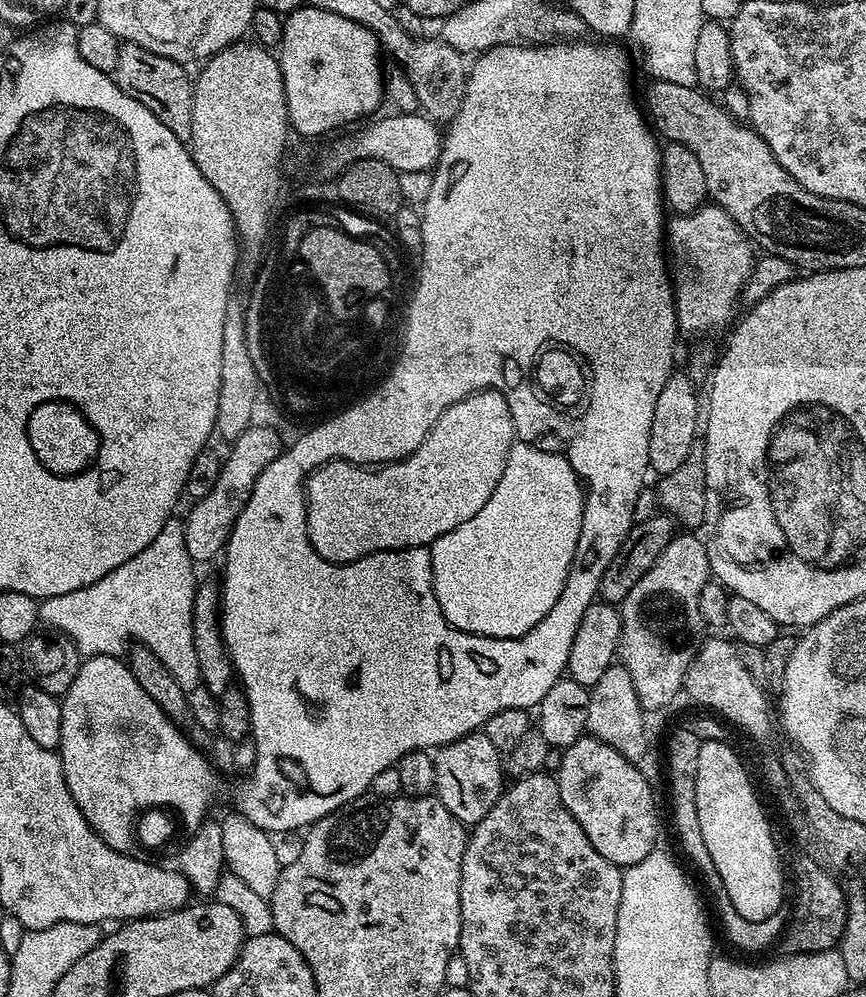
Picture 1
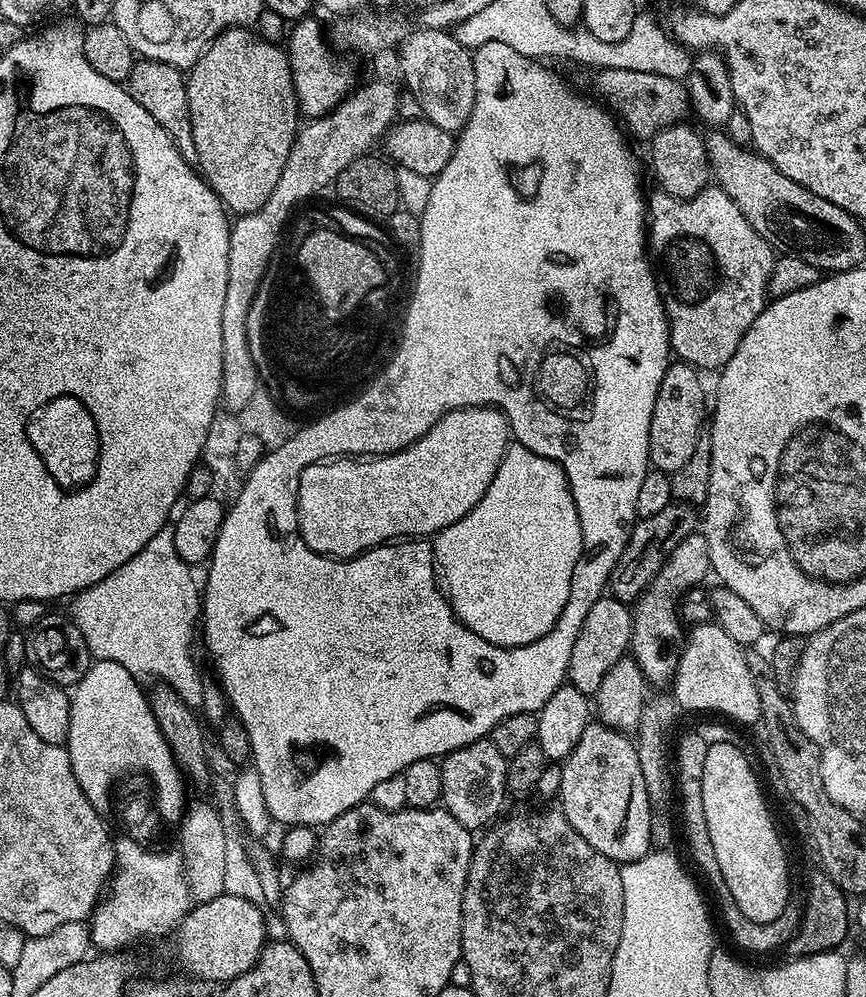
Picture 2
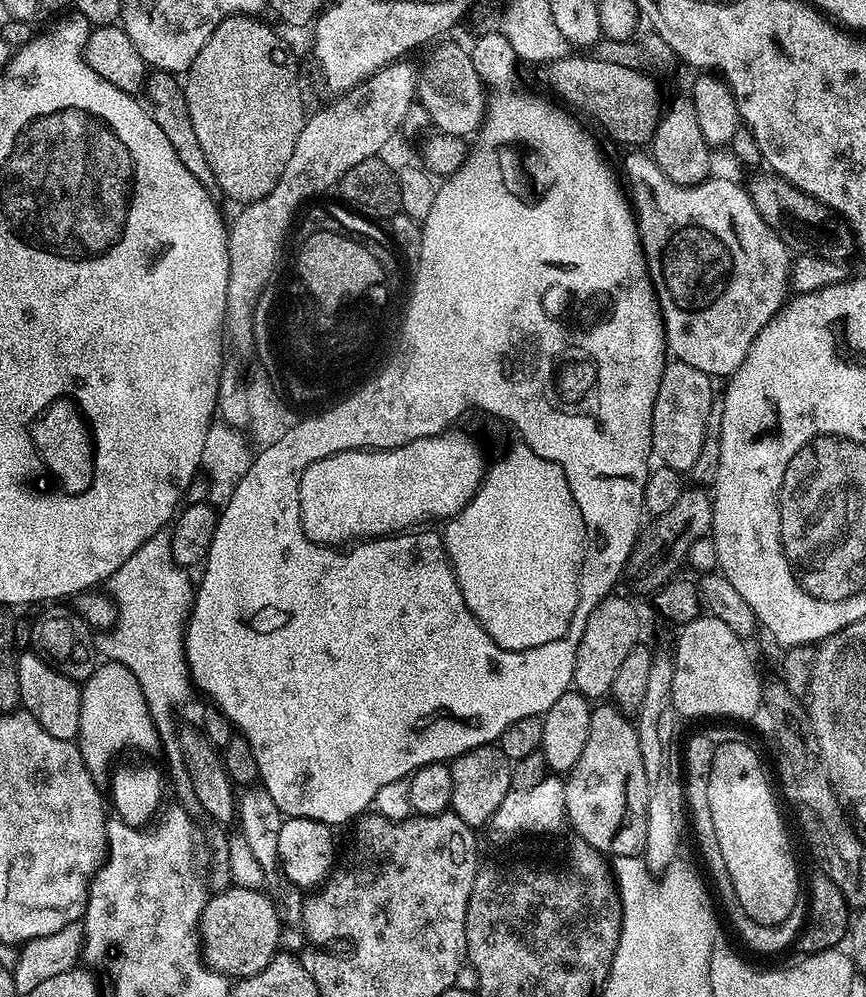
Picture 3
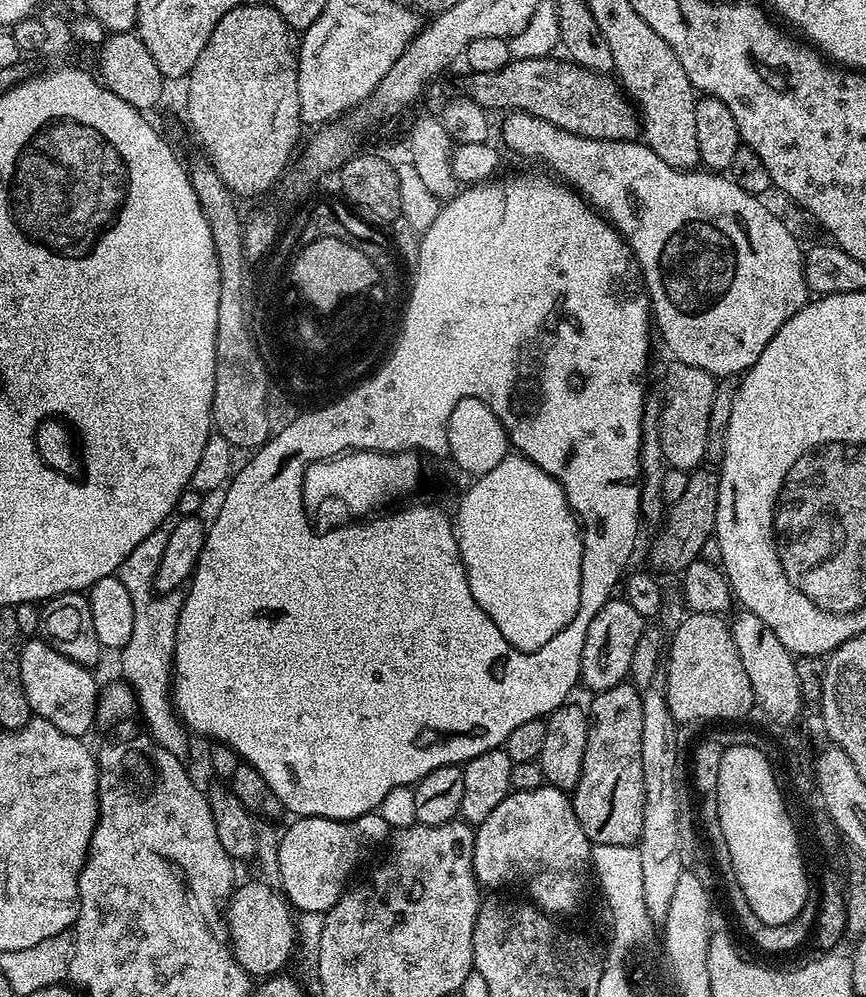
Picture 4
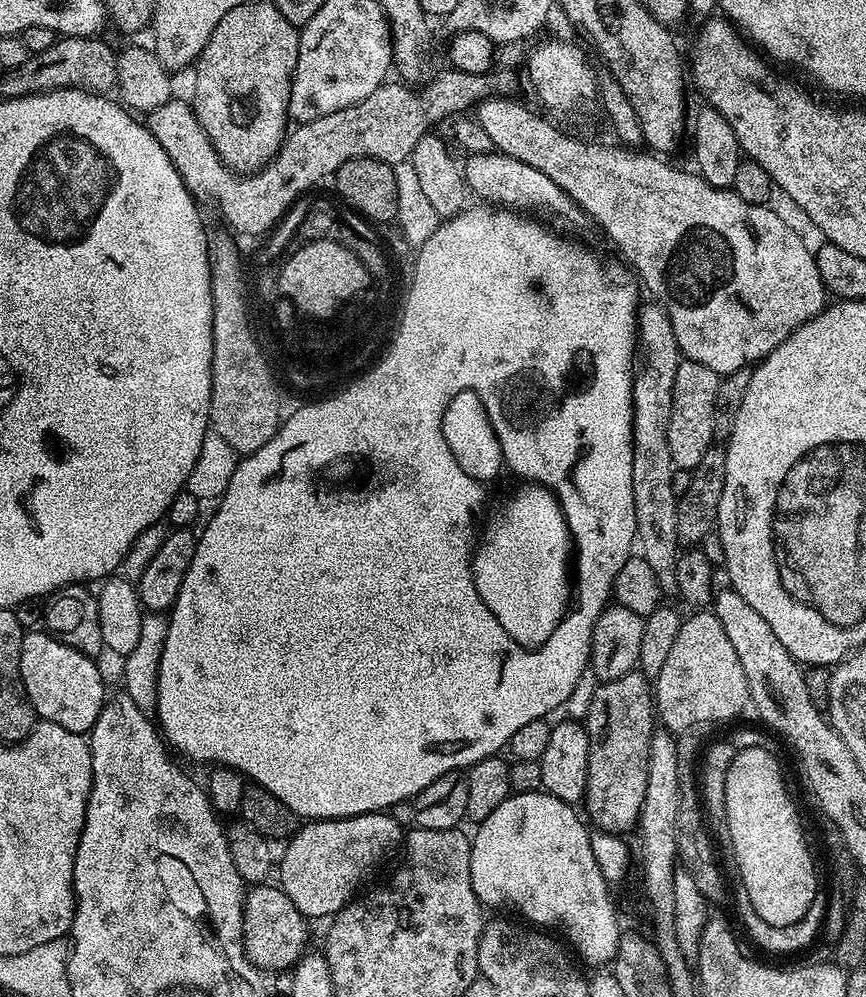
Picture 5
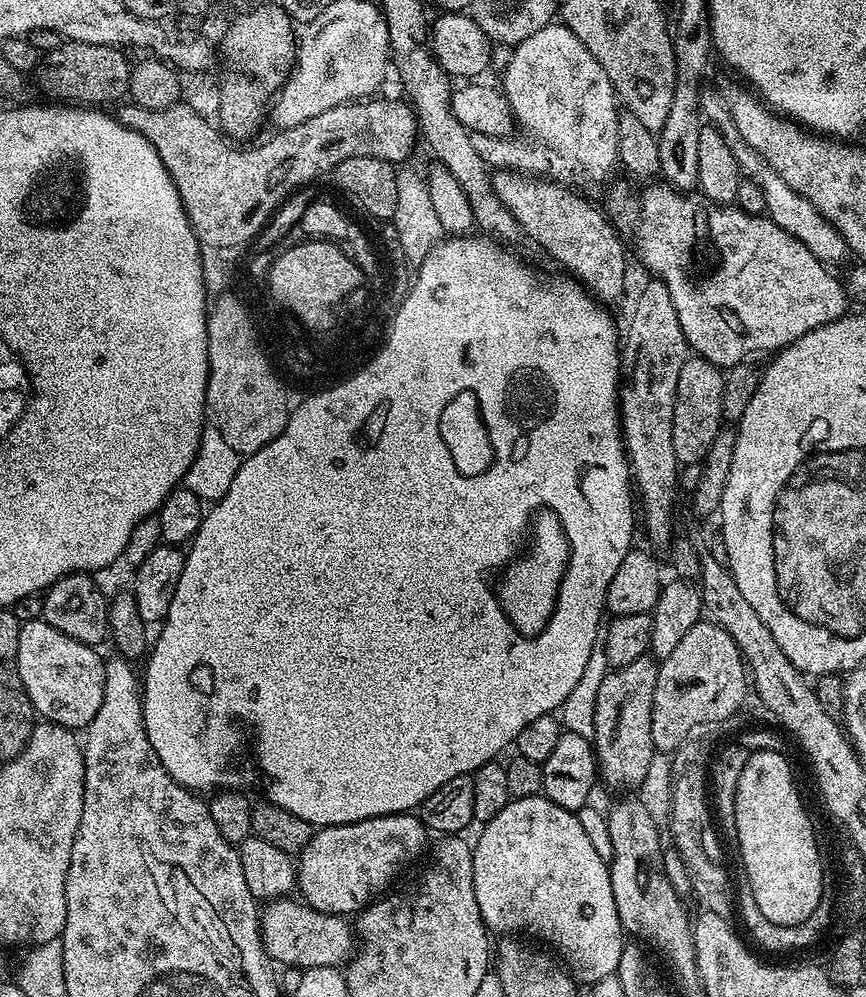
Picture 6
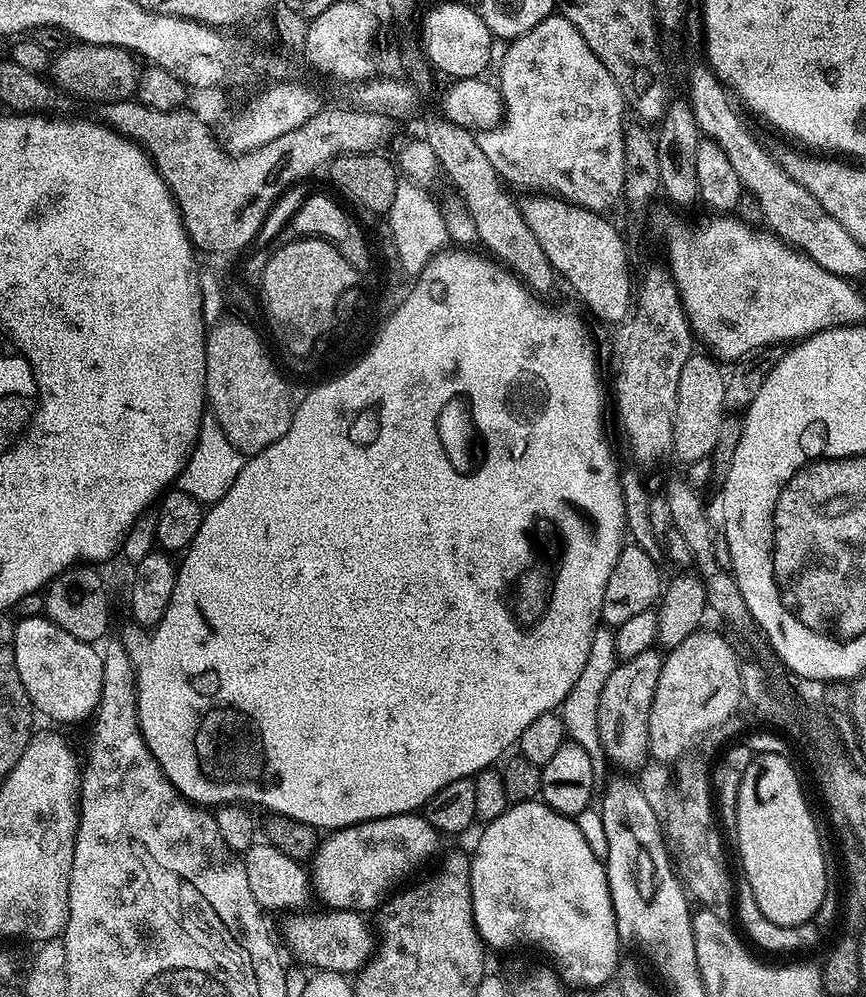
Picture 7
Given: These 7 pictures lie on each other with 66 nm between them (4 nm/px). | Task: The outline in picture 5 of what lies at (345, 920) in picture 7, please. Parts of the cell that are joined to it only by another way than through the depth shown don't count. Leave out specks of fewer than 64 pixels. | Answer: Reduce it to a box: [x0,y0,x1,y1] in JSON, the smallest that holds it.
[244,885,309,973]

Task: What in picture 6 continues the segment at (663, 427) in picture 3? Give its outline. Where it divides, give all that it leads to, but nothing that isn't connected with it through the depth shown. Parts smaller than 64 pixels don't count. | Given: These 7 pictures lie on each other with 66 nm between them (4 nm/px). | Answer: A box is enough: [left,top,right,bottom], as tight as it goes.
[674,355,725,465]

